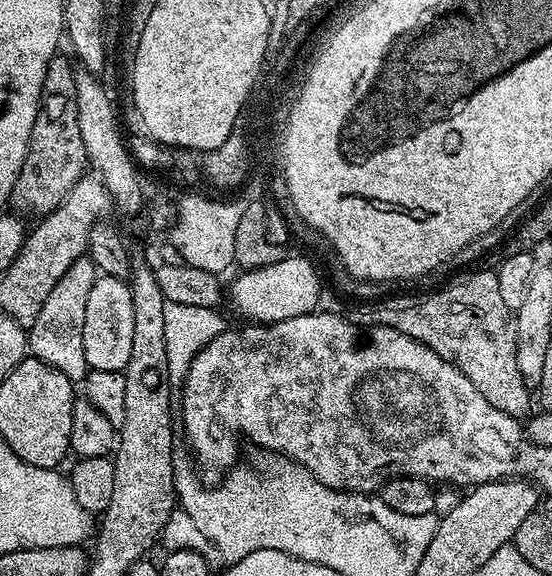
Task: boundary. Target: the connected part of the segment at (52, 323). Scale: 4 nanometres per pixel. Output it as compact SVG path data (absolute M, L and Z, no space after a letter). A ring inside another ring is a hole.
M87 257L79 258L63 277L59 277L59 285L51 289L47 301L43 301L43 309L39 309L39 317L35 317L35 325L27 328L27 351L30 356L63 373L74 381L84 380L90 371L87 357L83 353L83 317L87 313L87 296L91 293L91 285L99 277L97 267Z

